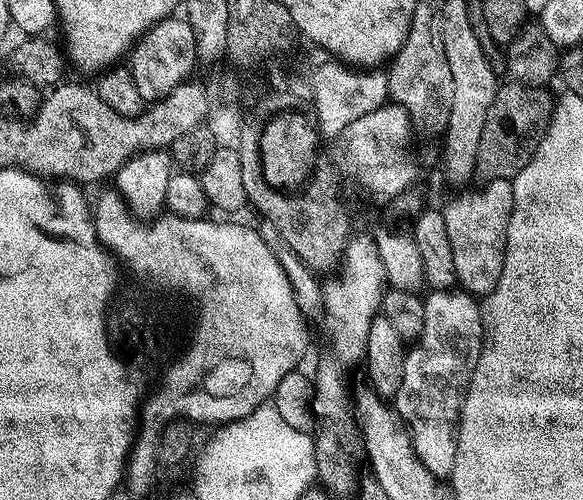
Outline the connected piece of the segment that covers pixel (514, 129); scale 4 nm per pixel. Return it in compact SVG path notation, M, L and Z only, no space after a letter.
M509 80L508 85L501 84L494 95L494 103L490 103L490 111L486 111L486 127L482 127L482 140L478 142L478 159L476 160L476 177L487 183L494 179L511 181L530 163L534 151L542 143L552 119L554 97L548 94L547 88L538 85L523 85L521 81Z

